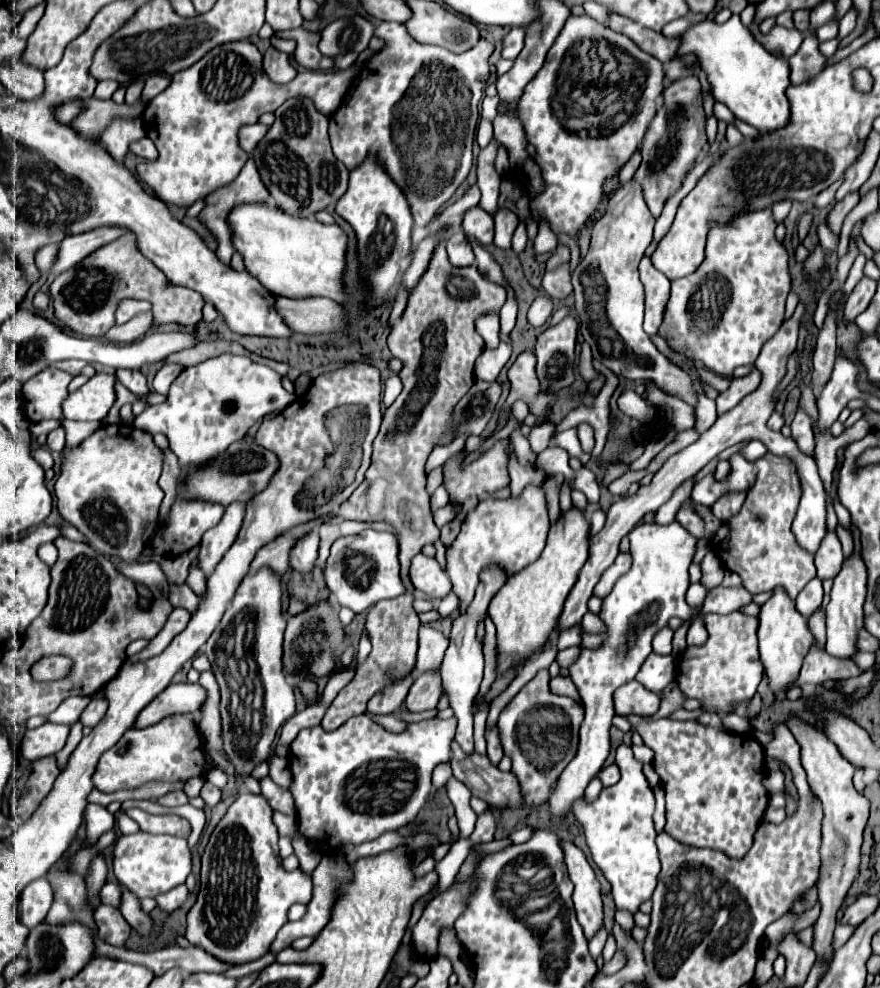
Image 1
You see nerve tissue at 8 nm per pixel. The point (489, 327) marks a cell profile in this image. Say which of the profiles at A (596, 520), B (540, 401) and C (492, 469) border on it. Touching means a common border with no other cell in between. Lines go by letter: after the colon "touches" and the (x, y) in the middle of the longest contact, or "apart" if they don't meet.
A: apart
B: apart
C: apart

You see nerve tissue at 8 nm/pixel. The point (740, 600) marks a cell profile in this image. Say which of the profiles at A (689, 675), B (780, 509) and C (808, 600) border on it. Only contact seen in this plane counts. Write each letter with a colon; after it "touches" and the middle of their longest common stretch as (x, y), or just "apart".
A: touches (721, 613)
B: touches (747, 590)
C: apart

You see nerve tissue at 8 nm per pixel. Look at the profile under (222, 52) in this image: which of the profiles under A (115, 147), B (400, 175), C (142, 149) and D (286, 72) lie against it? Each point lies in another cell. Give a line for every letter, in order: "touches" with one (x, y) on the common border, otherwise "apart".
A: touches (143, 126)
B: touches (345, 93)
C: touches (156, 148)
D: touches (273, 81)

